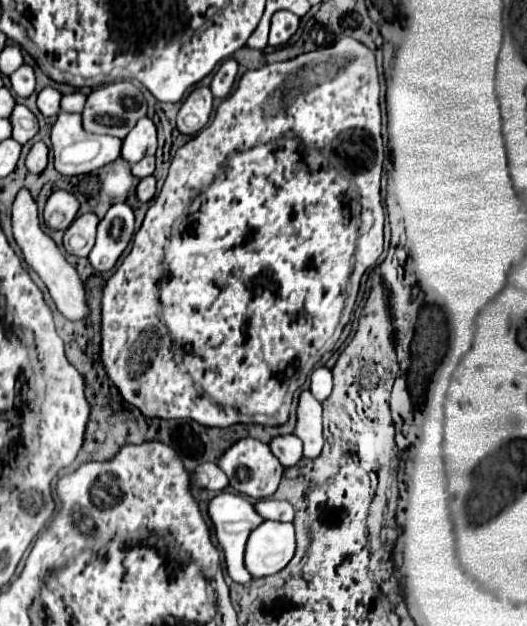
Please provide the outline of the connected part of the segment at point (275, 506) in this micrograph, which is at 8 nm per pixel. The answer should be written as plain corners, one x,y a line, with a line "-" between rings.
260,499
254,507
264,519
272,519
272,521
292,521
294,519
294,507
288,501

